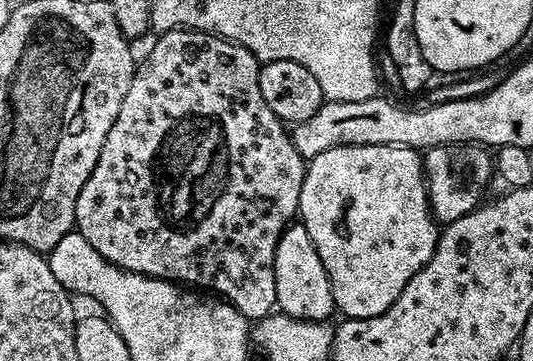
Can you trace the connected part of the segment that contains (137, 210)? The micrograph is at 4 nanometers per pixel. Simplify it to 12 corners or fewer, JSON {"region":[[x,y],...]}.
{"region":[[172,29],[75,207],[126,273],[277,309],[307,168],[262,62]]}

